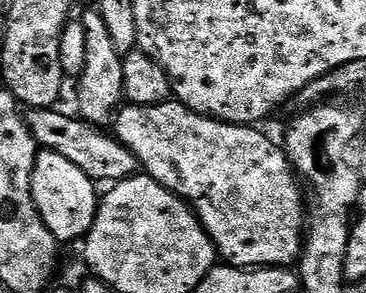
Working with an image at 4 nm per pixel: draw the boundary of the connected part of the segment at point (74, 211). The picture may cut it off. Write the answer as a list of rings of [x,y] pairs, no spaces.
[[[41,150],[36,157],[32,174],[32,196],[34,205],[50,233],[54,233],[57,244],[83,240],[96,220],[98,206],[97,184],[74,161],[66,161],[62,153]]]

